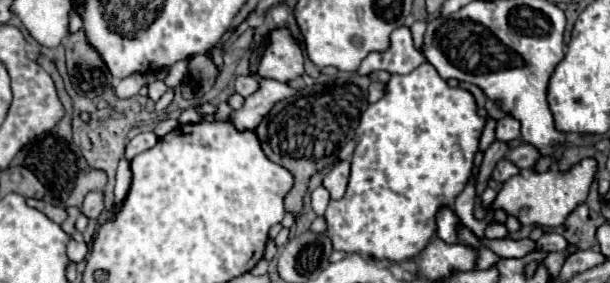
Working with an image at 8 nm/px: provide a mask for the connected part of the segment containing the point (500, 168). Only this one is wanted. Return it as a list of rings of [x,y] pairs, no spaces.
[[[501,158],[499,162],[497,162],[497,166],[495,166],[495,170],[493,170],[493,180],[497,182],[497,184],[501,184],[501,182],[505,182],[505,180],[509,180],[511,176],[515,176],[519,172],[519,168],[511,162],[511,160],[507,160],[507,158]]]

